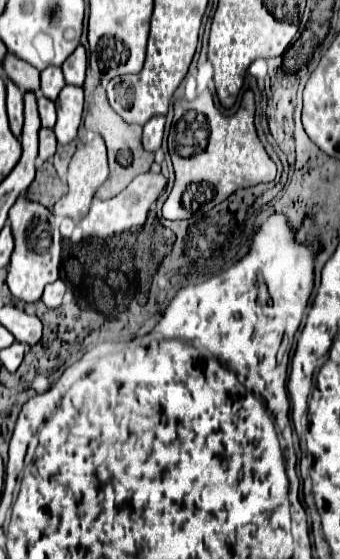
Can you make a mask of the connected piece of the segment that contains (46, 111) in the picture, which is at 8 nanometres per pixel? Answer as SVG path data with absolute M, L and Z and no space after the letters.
M40 91L36 93L36 97L38 97L38 111L40 111L42 127L54 127L54 123L56 123L56 105L54 105L54 101L46 99Z

